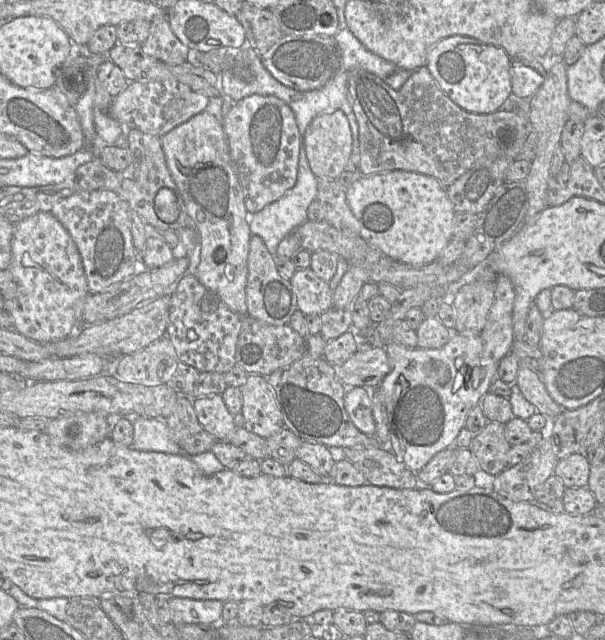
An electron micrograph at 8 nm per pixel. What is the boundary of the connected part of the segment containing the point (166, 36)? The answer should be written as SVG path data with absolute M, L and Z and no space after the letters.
M168 17L151 22L149 36L141 45L146 54L169 65L186 63L191 51L173 33Z

